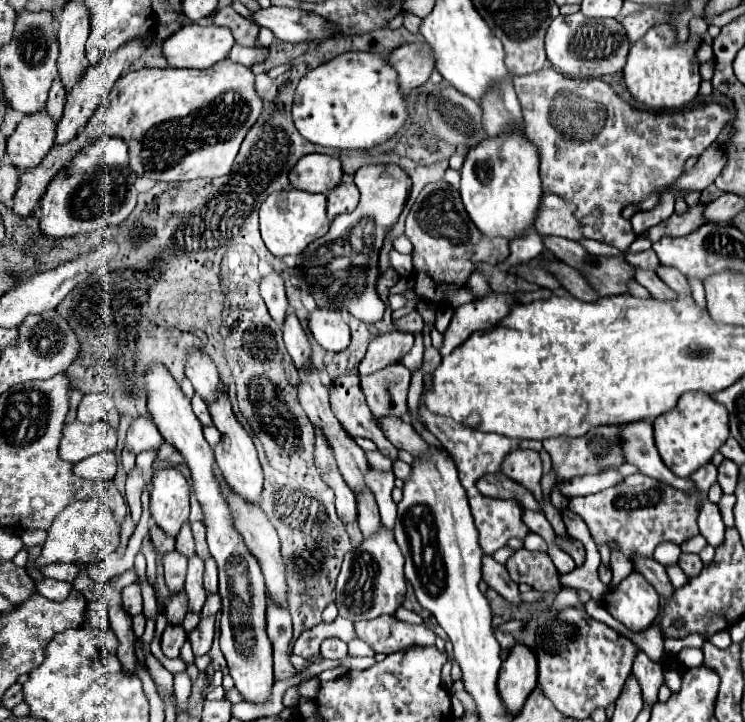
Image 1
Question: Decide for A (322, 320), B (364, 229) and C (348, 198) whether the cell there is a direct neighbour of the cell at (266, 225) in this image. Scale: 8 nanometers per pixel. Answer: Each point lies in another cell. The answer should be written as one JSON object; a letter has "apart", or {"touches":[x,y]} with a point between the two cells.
{"A":"apart","B":{"touches":[315,240]},"C":{"touches":[326,209]}}

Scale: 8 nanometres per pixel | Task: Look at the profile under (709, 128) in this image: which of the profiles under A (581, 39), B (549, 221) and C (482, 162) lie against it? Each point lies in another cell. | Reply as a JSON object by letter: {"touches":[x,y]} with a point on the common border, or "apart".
{"A":{"touches":[571,77]},"B":{"touches":[571,208]},"C":{"touches":[538,158]}}

